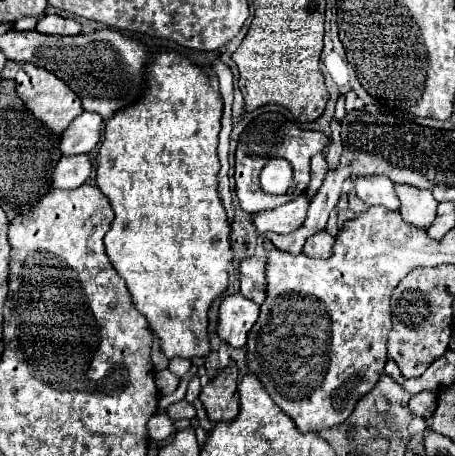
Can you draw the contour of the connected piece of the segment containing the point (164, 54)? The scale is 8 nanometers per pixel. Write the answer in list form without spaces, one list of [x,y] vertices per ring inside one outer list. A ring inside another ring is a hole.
[[[162,48],[162,50],[152,50],[150,52],[150,60],[144,68],[144,76],[146,76],[146,88],[142,90],[142,98],[138,98],[136,102],[132,102],[130,106],[118,110],[110,120],[106,120],[106,128],[104,128],[104,138],[100,142],[100,150],[96,154],[96,184],[98,188],[108,196],[110,206],[114,210],[114,220],[112,226],[104,238],[106,244],[106,254],[114,266],[114,270],[124,278],[126,288],[132,296],[134,306],[148,318],[150,328],[154,330],[154,334],[160,338],[162,342],[162,352],[168,358],[180,356],[180,358],[194,358],[194,356],[206,356],[210,352],[210,344],[208,344],[208,334],[206,334],[206,326],[208,326],[208,306],[212,304],[212,300],[226,290],[228,286],[228,272],[226,266],[228,262],[234,258],[232,256],[232,244],[230,244],[230,226],[228,226],[228,218],[226,218],[226,210],[218,198],[216,192],[216,174],[220,170],[220,162],[216,156],[216,146],[218,146],[218,132],[220,132],[220,118],[222,118],[222,98],[220,92],[216,88],[212,88],[212,78],[206,72],[206,68],[202,68],[196,60],[192,60],[190,56],[182,56],[176,50],[170,48]]]

